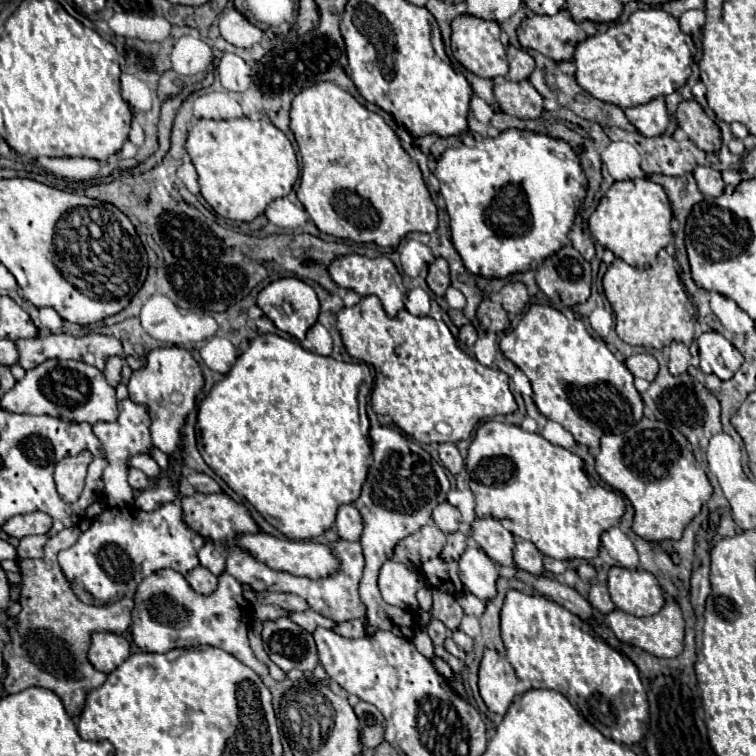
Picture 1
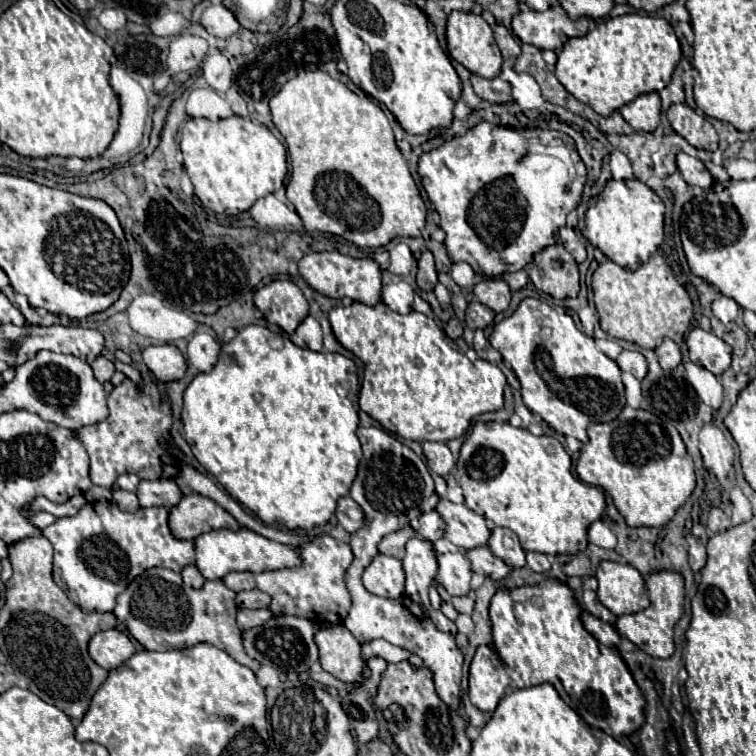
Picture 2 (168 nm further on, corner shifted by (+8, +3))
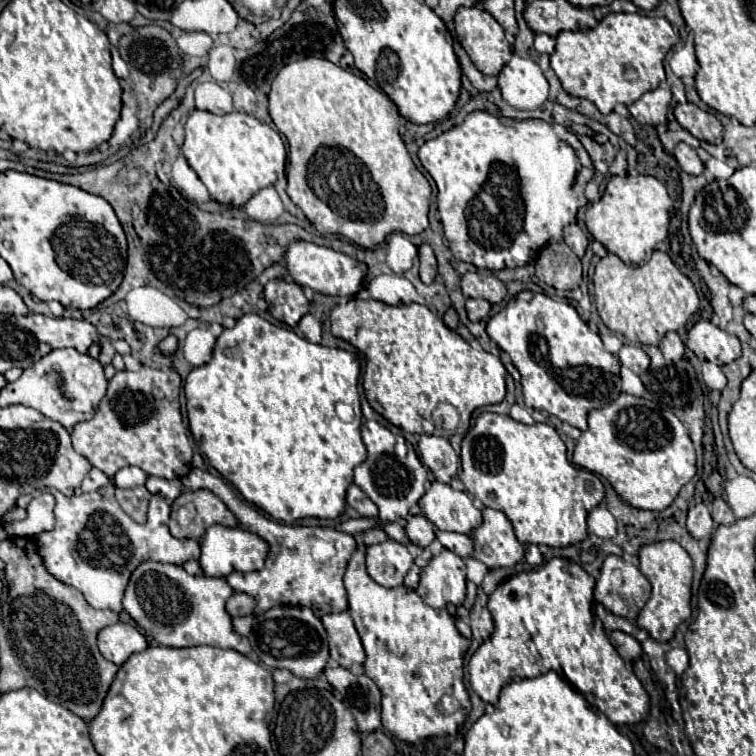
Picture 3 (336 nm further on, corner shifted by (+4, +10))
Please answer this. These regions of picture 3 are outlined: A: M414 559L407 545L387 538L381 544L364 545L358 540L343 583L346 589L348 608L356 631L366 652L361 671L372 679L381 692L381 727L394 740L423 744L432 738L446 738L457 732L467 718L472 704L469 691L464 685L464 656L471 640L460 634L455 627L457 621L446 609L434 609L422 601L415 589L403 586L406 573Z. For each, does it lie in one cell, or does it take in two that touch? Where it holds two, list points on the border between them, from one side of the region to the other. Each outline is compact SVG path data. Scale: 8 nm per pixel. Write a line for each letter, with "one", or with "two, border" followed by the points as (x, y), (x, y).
A: two, border (366, 546), (364, 563), (367, 573), (377, 583), (385, 587), (394, 588), (402, 585)

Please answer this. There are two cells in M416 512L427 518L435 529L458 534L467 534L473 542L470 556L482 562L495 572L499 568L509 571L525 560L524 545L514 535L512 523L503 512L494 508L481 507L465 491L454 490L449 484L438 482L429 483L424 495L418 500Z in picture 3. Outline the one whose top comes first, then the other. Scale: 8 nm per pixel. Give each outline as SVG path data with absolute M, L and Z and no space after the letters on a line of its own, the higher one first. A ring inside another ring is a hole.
M438 482L429 483L424 495L418 500L416 512L427 518L435 529L458 534L472 534L481 524L481 506L465 491L454 490L449 484Z
M481 507L481 524L476 527L476 530L473 530L469 539L473 542L470 556L482 562L482 565L485 564L491 572L495 572L499 568L506 571L509 571L509 568L514 570L517 564L525 560L524 545L516 538L512 523L500 510Z

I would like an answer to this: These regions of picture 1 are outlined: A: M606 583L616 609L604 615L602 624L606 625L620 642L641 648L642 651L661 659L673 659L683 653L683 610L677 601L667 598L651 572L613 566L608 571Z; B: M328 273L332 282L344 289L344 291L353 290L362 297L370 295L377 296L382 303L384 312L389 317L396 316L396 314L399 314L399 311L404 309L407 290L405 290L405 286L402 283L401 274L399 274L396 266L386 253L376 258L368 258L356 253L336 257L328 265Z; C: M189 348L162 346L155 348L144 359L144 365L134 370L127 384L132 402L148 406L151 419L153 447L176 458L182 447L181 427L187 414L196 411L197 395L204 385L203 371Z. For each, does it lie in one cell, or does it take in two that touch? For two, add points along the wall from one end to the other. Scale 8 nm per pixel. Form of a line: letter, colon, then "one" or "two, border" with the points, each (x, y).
A: two, border (666, 597), (663, 606), (656, 613), (648, 616), (636, 616), (621, 609), (616, 609)
B: one
C: one

